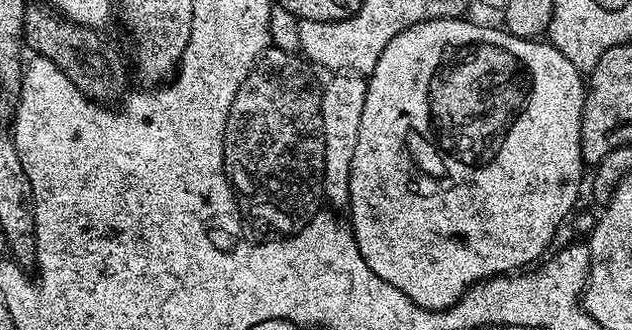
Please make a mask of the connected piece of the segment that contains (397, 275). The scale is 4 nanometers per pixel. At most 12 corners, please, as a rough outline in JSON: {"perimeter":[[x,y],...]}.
{"perimeter":[[465,17],[367,77],[347,212],[424,309],[546,256],[582,70]]}

